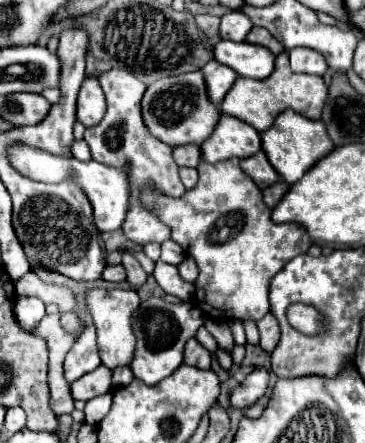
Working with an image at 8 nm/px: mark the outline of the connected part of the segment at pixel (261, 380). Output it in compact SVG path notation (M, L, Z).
M256 368L252 374L246 376L244 384L230 394L230 408L244 410L252 406L256 400L264 396L266 386L268 386L268 372L264 368Z

